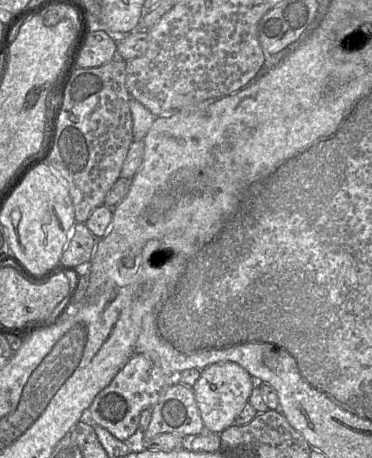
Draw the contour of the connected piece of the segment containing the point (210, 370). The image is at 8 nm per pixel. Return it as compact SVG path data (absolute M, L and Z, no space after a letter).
M218 362L204 368L191 388L195 394L205 431L220 434L232 426L248 403L253 388L261 383L263 382L260 379L253 379L242 366L235 362Z

